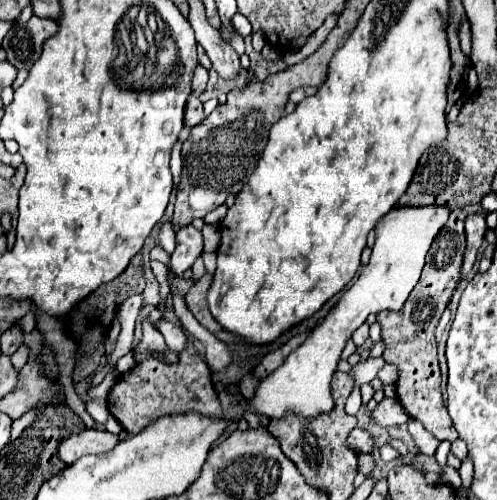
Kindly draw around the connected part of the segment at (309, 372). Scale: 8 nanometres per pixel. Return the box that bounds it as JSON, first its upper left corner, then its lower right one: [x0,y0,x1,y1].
[240,205,448,419]

